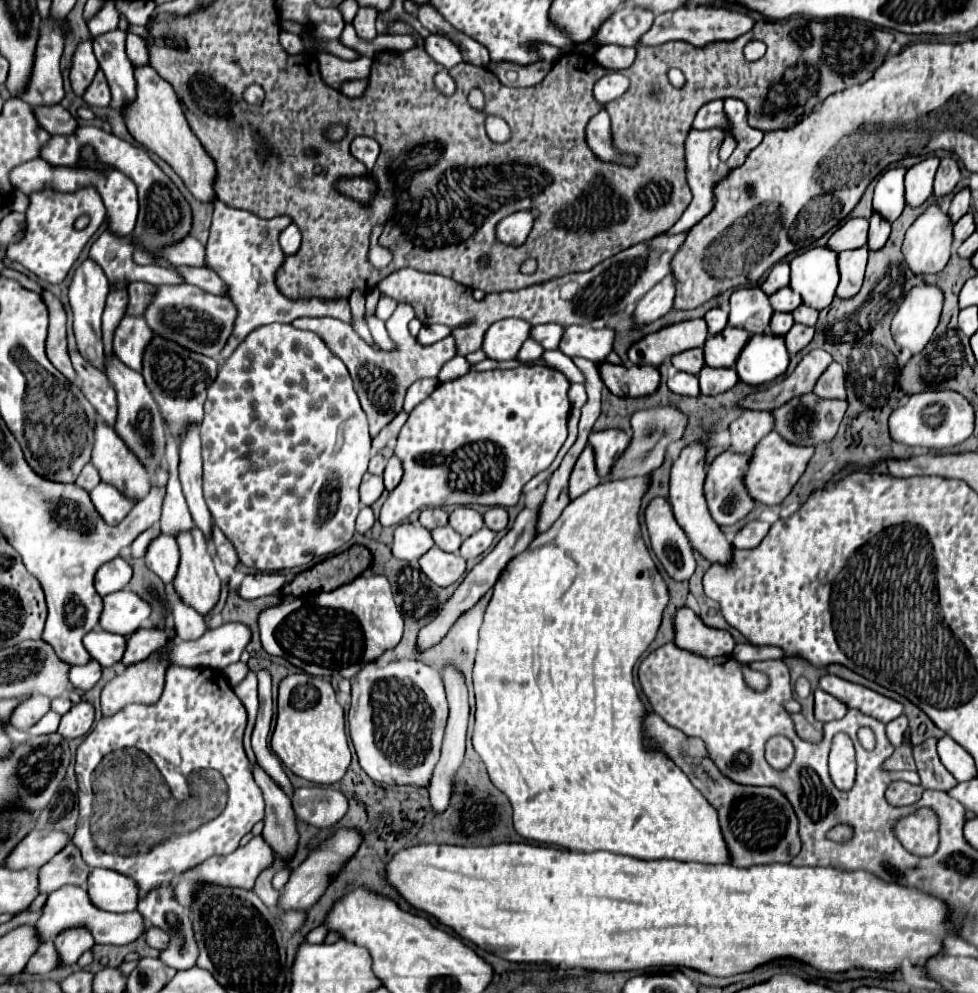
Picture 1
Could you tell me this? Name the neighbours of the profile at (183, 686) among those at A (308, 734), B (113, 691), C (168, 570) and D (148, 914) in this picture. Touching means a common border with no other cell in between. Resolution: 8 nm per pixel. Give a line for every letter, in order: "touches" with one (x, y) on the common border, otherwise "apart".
A: apart
B: touches (142, 704)
C: apart
D: touches (155, 888)

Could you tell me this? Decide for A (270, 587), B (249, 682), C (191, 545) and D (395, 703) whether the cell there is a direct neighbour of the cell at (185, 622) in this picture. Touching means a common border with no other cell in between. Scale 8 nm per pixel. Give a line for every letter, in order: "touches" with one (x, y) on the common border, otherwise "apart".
A: apart
B: apart
C: touches (185, 602)
D: apart

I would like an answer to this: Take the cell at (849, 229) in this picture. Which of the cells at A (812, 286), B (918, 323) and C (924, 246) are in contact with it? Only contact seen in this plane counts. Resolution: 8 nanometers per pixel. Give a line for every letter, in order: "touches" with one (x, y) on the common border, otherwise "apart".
A: touches (831, 250)
B: apart
C: apart

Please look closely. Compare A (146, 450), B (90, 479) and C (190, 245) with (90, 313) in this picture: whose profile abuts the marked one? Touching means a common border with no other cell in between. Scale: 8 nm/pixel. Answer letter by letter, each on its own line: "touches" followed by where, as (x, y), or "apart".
A: touches (103, 362)
B: apart
C: apart

